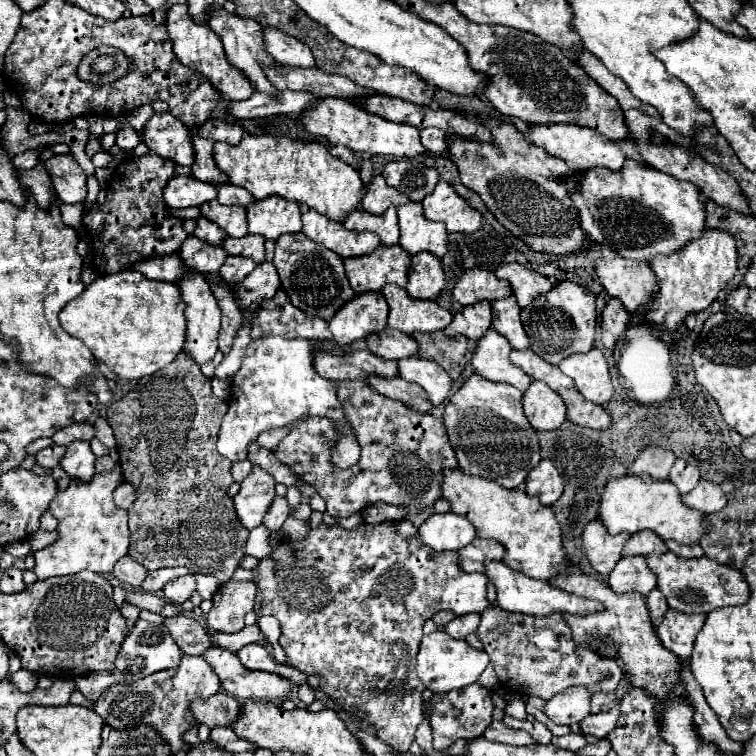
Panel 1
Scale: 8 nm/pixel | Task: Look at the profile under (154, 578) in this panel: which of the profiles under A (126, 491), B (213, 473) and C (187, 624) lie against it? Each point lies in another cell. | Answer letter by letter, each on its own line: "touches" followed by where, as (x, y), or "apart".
A: apart
B: touches (171, 566)
C: apart

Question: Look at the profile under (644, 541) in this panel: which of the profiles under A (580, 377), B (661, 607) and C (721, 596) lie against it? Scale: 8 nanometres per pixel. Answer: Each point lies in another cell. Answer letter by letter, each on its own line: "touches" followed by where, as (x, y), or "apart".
A: apart
B: apart
C: touches (657, 553)

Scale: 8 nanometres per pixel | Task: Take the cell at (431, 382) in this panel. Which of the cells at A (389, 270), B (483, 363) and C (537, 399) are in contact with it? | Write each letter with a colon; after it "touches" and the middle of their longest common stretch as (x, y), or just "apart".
A: apart
B: apart
C: apart

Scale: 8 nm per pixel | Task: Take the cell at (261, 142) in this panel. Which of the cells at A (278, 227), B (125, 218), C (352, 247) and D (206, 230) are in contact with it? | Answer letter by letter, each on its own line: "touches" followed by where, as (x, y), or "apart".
A: touches (281, 198)
B: apart
C: touches (322, 214)
D: apart

